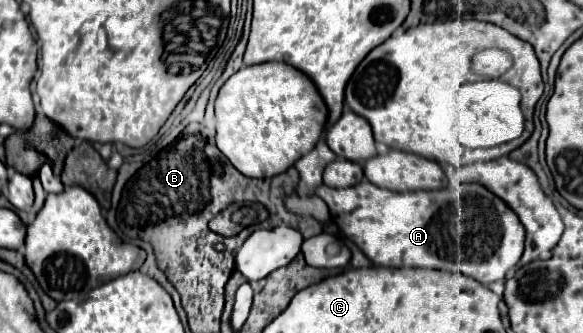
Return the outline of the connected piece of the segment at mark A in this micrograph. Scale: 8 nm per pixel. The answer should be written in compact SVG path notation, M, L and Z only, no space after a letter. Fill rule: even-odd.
M363 180L351 188L323 186L319 188L317 196L327 202L331 216L335 224L343 230L343 234L353 240L363 250L363 254L377 266L449 270L475 278L481 284L489 284L505 278L507 270L513 268L523 254L523 224L519 222L517 214L483 184L453 182L449 184L449 188L435 192L391 192L371 184L369 180Z

